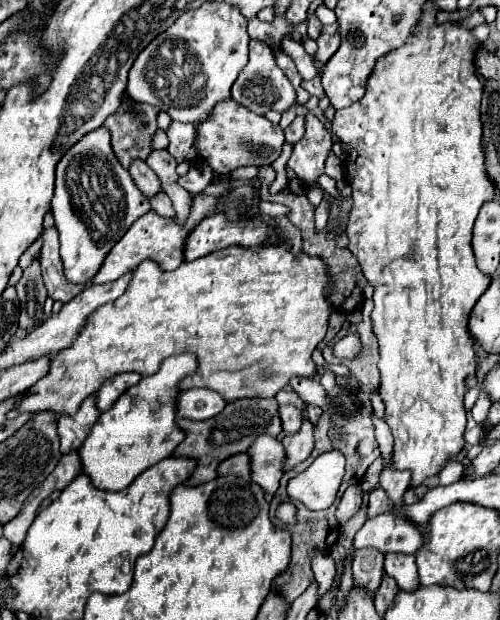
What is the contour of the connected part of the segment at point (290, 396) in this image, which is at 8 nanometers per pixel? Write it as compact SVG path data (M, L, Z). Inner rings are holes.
M279 390L279 392L275 394L275 400L277 400L279 404L295 404L297 408L303 408L303 400L301 400L297 394L293 394L291 390Z

